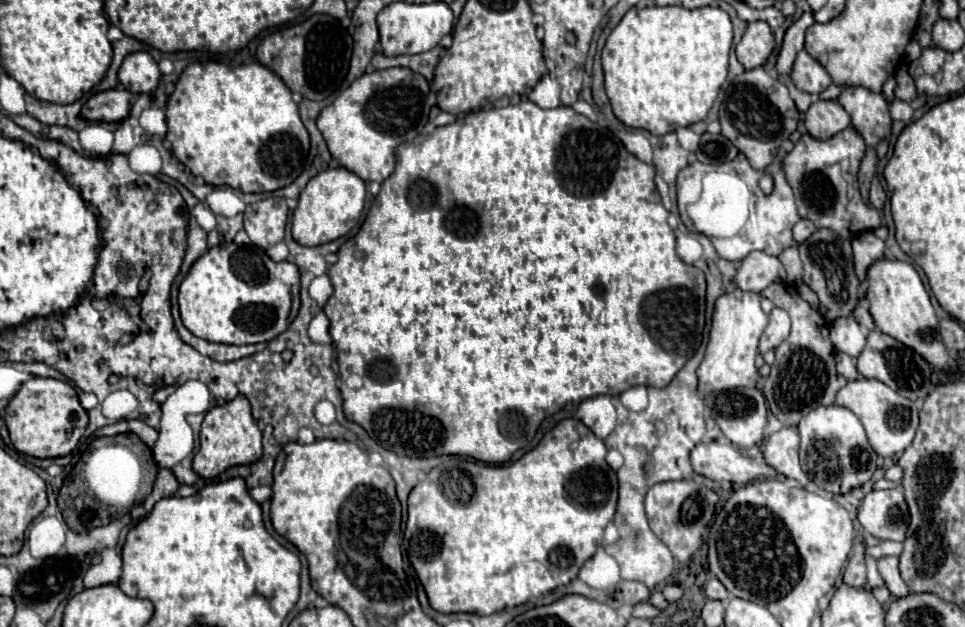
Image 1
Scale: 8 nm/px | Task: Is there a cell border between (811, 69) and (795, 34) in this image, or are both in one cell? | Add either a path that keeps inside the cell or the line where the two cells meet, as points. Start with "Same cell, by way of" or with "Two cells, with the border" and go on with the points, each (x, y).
Two cells, with the border (787, 77), (790, 75), (790, 72), (792, 71), (792, 66), (794, 65), (794, 60), (796, 60), (796, 56), (803, 49), (805, 49)

